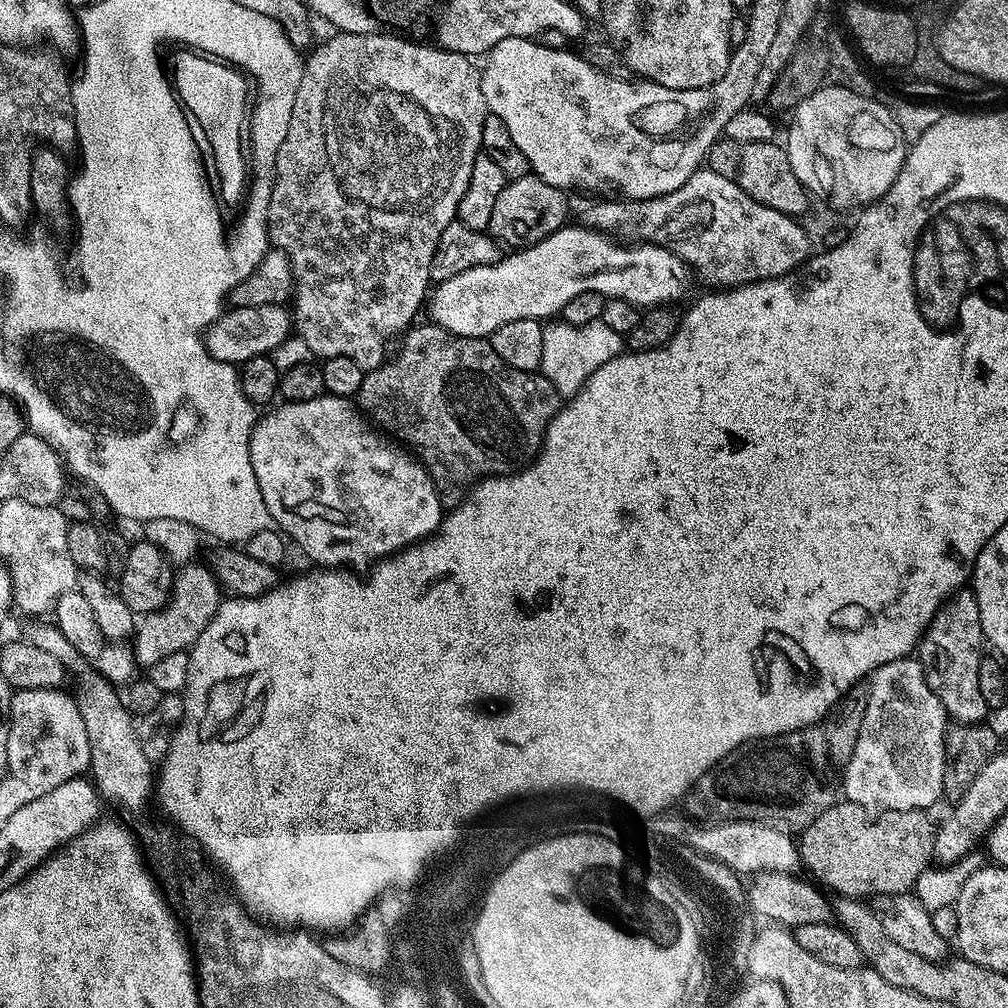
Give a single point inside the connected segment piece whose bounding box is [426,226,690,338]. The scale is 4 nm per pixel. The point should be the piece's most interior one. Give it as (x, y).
(477, 302)

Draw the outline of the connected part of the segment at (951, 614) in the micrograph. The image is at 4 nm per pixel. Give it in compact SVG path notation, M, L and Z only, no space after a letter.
M971 590L949 596L920 637L918 659L924 667L928 685L936 691L949 721L957 724L979 724L987 721L990 709L978 686L978 666L985 647L984 631L978 614L978 602Z

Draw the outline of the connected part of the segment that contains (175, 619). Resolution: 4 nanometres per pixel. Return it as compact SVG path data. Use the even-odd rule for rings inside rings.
M200 563L179 565L172 578L172 593L168 595L168 603L160 611L147 613L143 617L142 628L133 645L135 663L139 667L149 668L166 655L191 649L218 610L222 599L220 583L216 581L211 567L207 563Z

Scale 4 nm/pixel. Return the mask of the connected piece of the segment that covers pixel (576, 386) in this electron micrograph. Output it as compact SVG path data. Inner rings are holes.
M601 322L582 324L579 327L566 323L565 328L559 330L551 327L548 332L548 349L542 374L552 383L561 398L571 398L581 392L586 381L594 374L594 370L621 355L625 348L625 337Z

